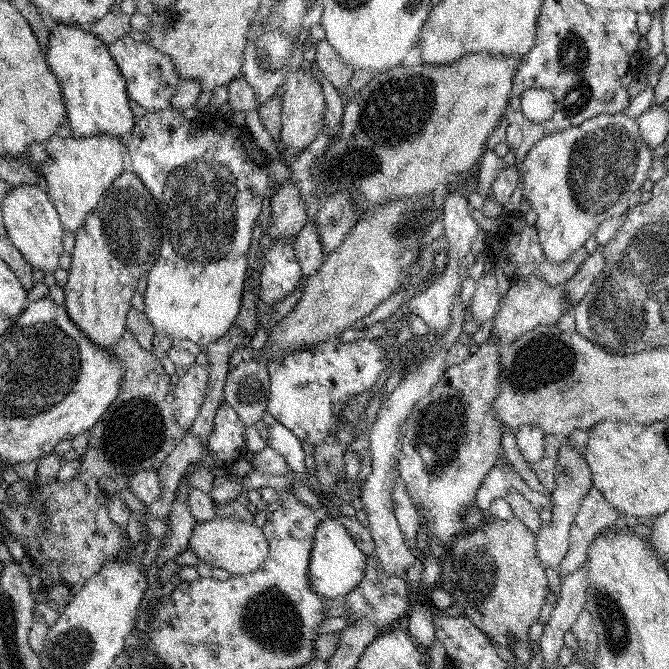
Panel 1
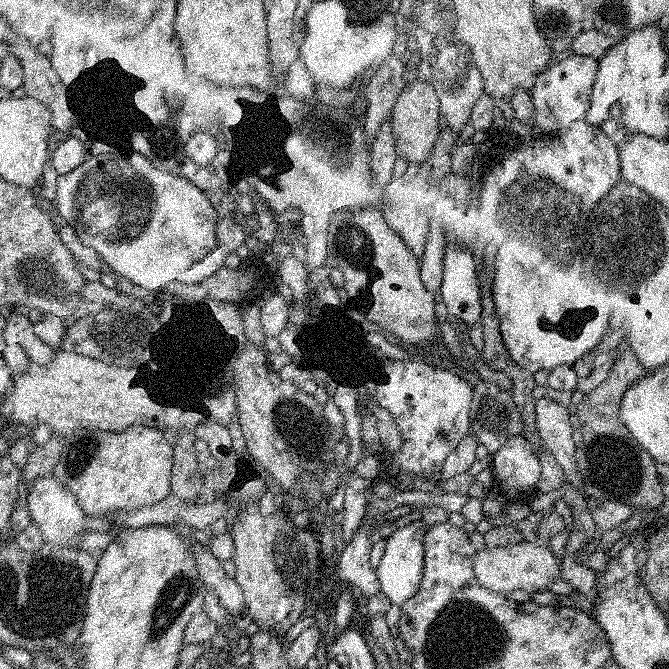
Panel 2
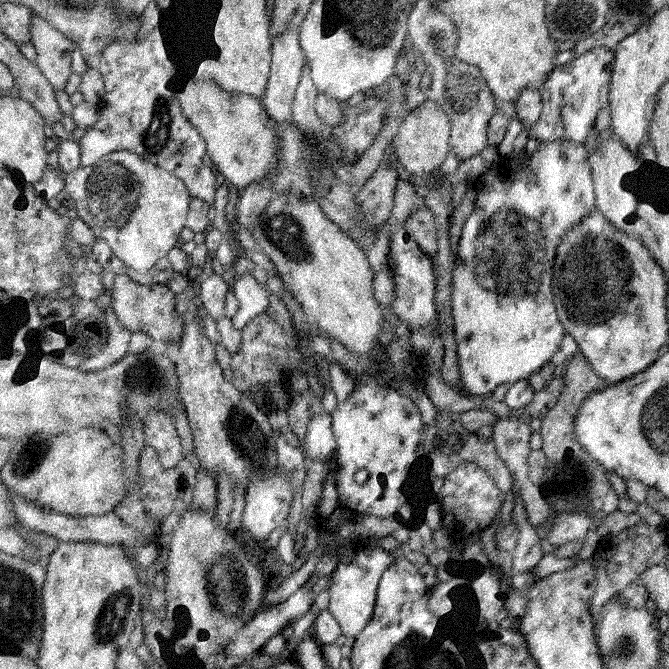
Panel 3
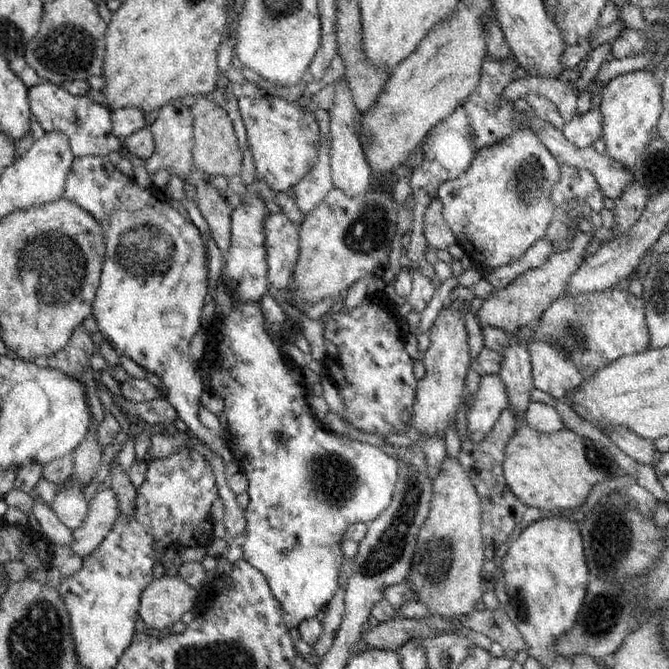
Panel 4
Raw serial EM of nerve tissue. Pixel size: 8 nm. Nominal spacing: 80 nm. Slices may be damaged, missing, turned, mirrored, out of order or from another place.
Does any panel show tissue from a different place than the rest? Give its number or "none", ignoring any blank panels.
none

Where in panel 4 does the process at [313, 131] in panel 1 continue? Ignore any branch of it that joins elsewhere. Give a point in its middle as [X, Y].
[216, 152]

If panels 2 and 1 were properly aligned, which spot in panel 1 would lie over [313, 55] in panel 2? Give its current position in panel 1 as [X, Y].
[400, 28]

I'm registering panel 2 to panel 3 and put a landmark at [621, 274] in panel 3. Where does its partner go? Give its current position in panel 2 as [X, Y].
[650, 229]

